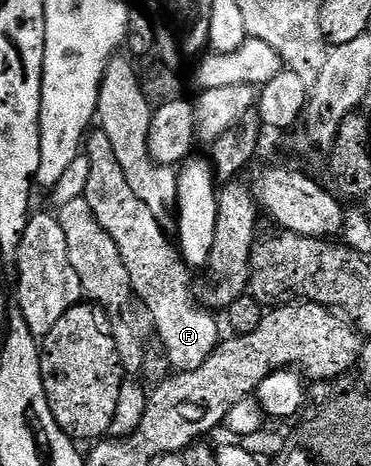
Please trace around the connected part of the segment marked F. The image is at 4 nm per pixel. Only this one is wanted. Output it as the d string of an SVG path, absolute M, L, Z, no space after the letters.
M101 131L92 132L85 141L85 156L89 163L89 179L83 196L89 207L93 207L97 223L101 223L109 239L117 243L117 251L121 251L121 259L125 259L125 271L129 271L134 296L138 304L140 301L147 308L155 324L155 333L167 352L167 361L172 365L170 368L180 373L197 371L197 367L201 367L201 363L205 363L205 359L209 359L211 352L219 346L221 334L218 323L211 318L214 316L199 308L193 298L193 281L191 285L187 262L183 260L176 242L172 238L170 241L159 221L153 219L149 207L129 191L121 163L117 163L117 155L113 155L109 135Z

